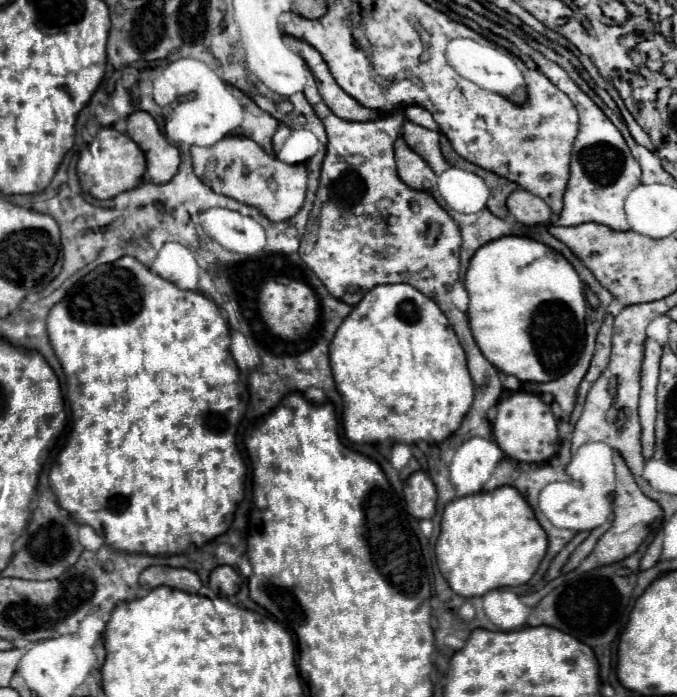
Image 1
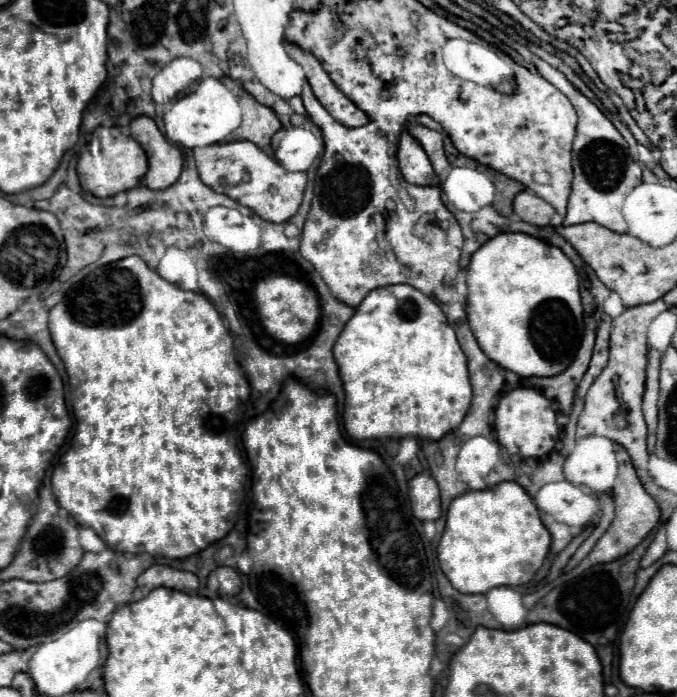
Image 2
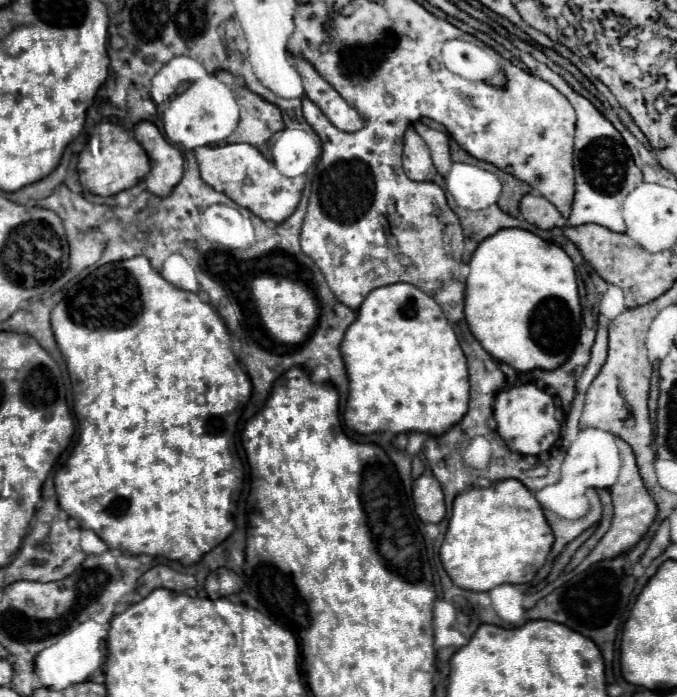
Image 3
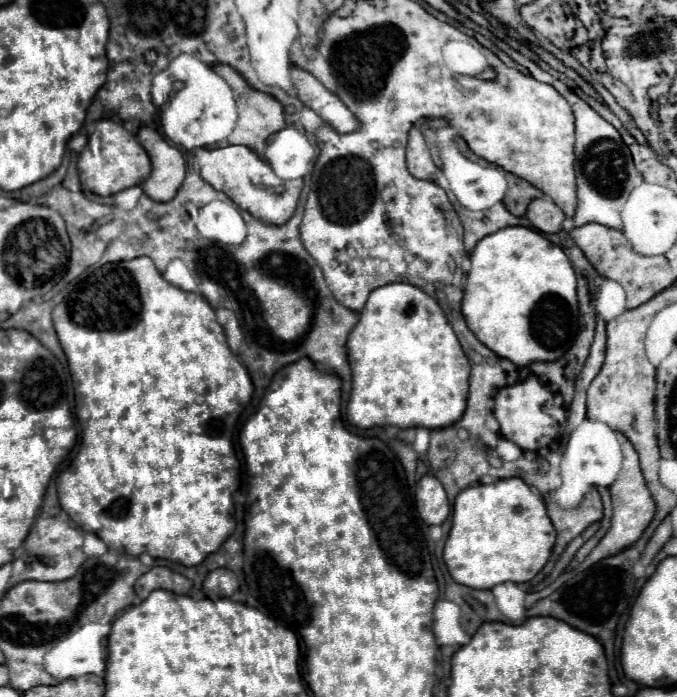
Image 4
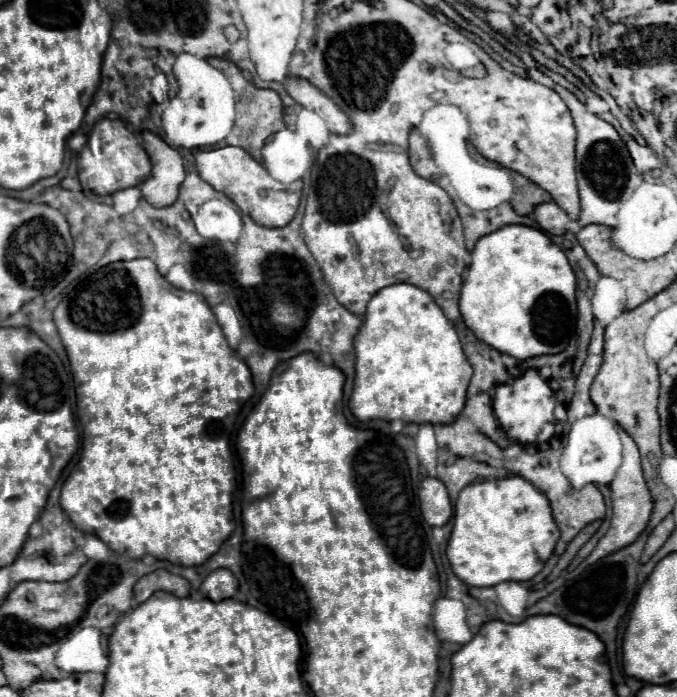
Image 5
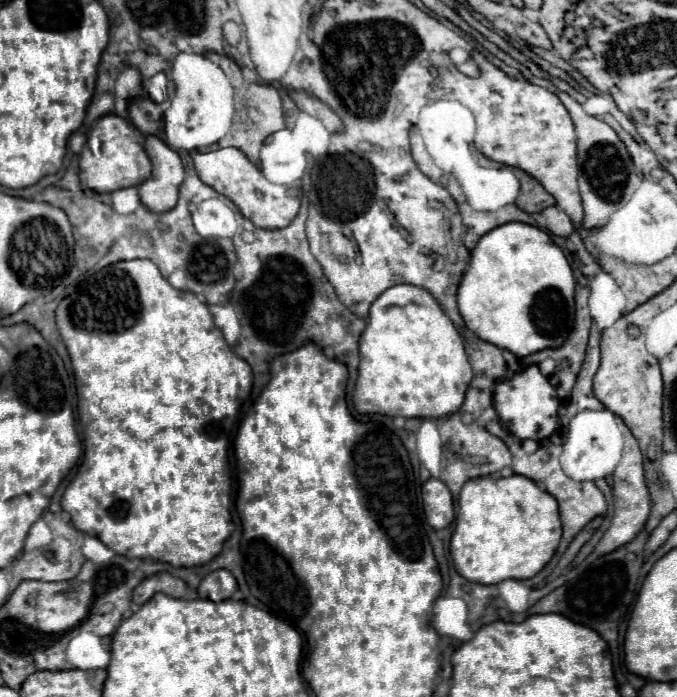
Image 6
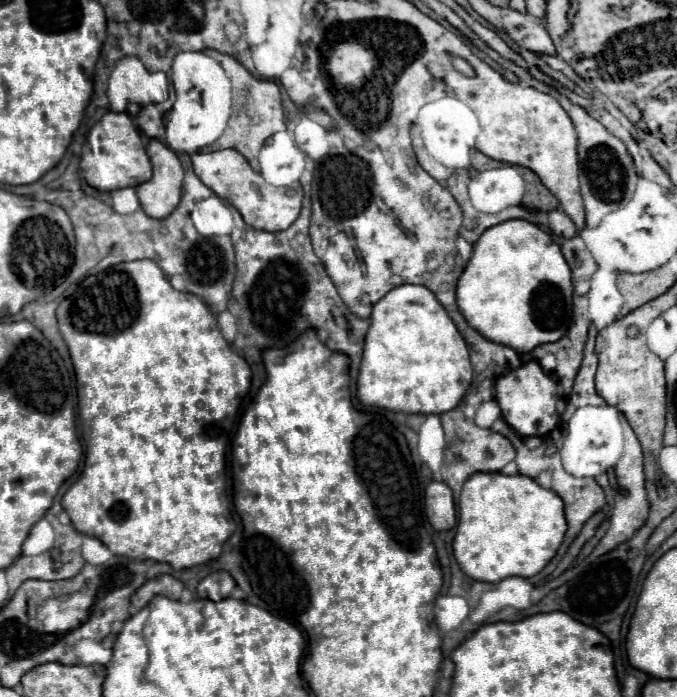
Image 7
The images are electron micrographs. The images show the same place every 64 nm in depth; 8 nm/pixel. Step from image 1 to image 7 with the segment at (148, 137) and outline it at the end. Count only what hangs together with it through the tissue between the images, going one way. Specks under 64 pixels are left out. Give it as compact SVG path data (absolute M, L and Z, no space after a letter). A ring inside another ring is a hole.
M152 138L146 148L154 166L152 180L136 186L142 210L152 218L166 218L180 202L184 168L178 156L160 140Z

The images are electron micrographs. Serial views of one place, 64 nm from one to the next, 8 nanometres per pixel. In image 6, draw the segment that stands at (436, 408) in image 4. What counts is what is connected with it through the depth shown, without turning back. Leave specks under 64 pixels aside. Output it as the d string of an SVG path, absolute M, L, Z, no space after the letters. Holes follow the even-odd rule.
M396 284L388 290L384 290L370 306L370 312L368 312L368 324L360 336L360 366L358 366L358 380L356 380L356 388L354 388L354 396L352 396L352 402L354 402L354 408L358 414L386 414L386 416L402 416L402 418L446 418L446 414L454 414L460 410L462 402L464 402L464 394L468 390L468 384L474 376L470 364L468 364L468 358L466 358L466 352L464 352L464 344L462 344L462 338L460 334L456 332L454 324L448 320L448 316L444 314L444 310L438 306L438 302L434 300L434 296L424 290L424 288L418 288L418 286L412 286L412 284Z

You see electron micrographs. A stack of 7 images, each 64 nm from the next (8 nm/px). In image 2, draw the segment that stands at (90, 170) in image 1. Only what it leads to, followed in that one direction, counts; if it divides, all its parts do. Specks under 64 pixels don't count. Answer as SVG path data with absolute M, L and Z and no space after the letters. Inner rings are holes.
M98 126L93 132L91 141L82 150L82 154L79 154L78 158L78 177L82 188L98 198L108 198L108 196L116 196L118 192L126 192L130 188L136 188L144 174L148 170L148 160L146 160L146 154L144 150L140 148L140 144L136 140L132 140L130 136L122 134L116 126Z

